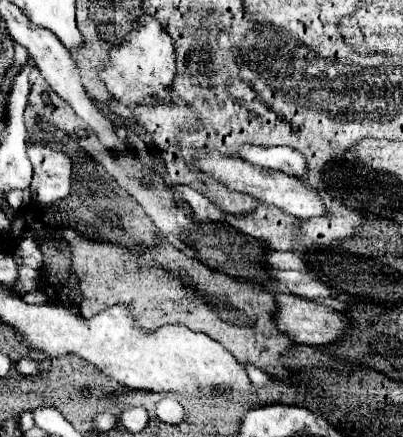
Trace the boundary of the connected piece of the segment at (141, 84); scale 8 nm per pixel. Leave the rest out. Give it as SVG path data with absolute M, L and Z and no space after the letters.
M146 17L140 21L140 27L130 33L124 45L114 47L110 53L112 63L106 67L100 77L106 81L108 91L126 107L154 107L160 103L162 93L168 93L172 81L178 77L176 73L176 49L172 37L162 29L162 25L154 17Z

